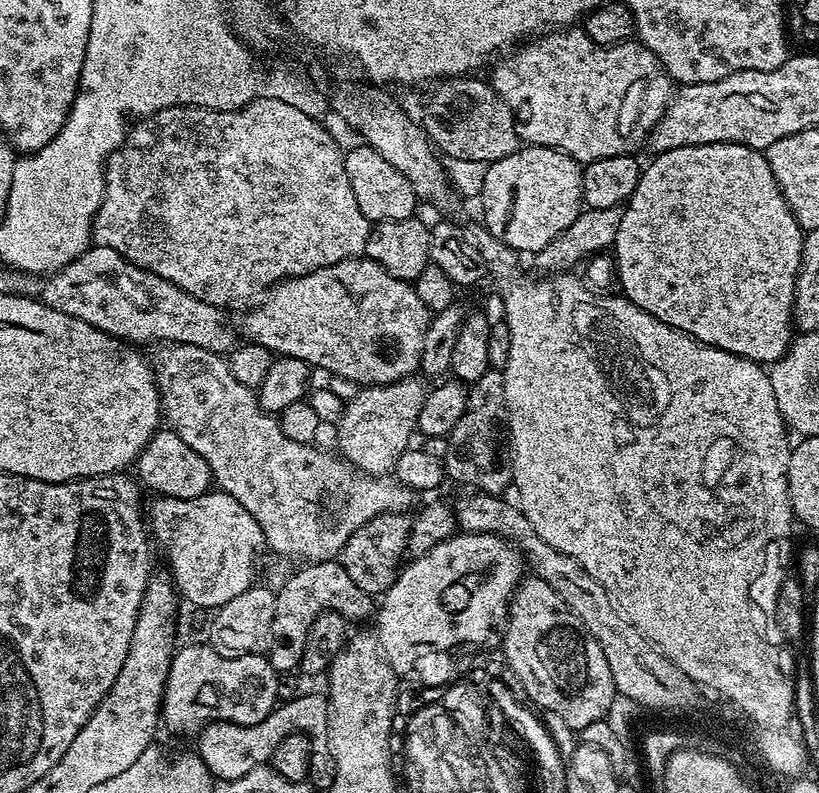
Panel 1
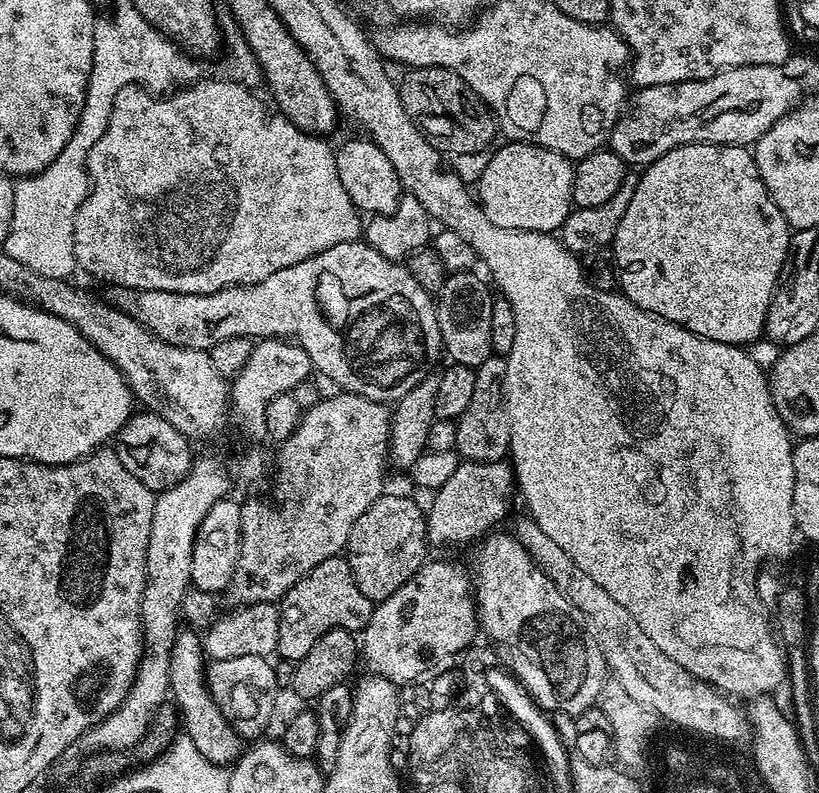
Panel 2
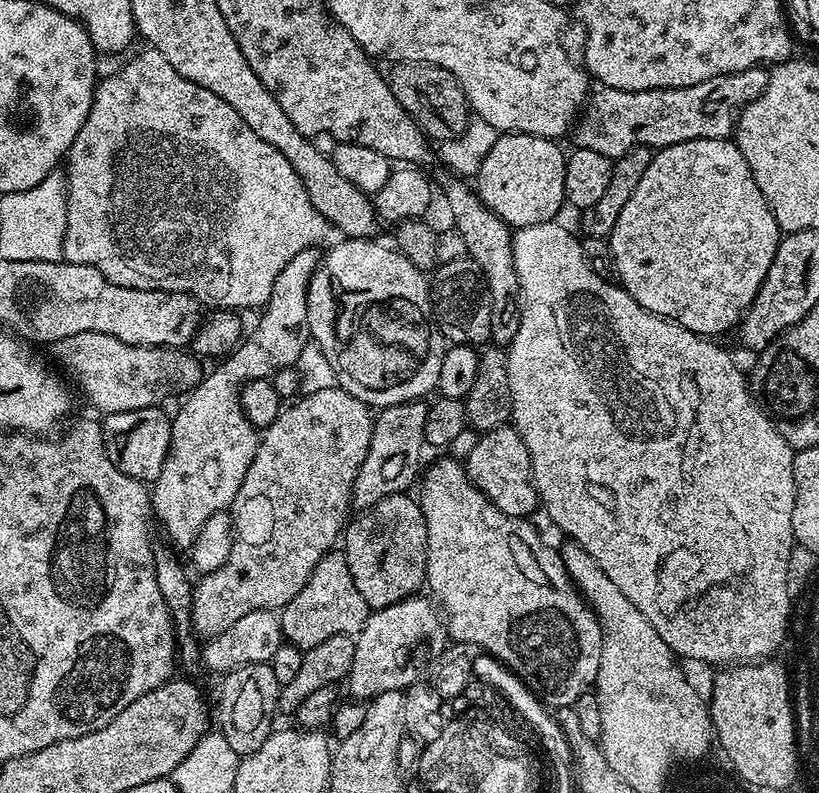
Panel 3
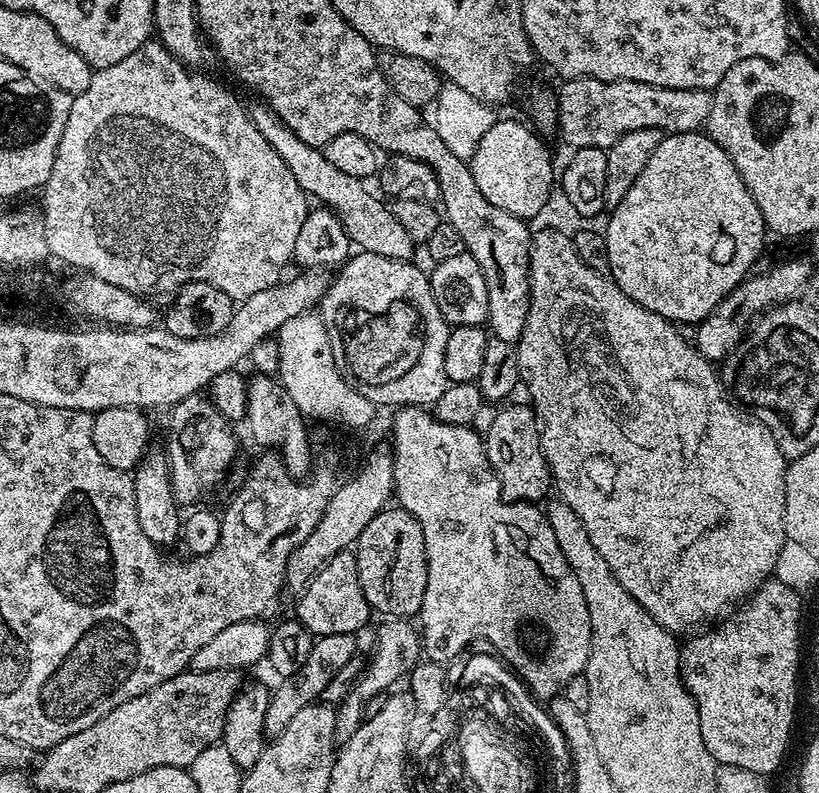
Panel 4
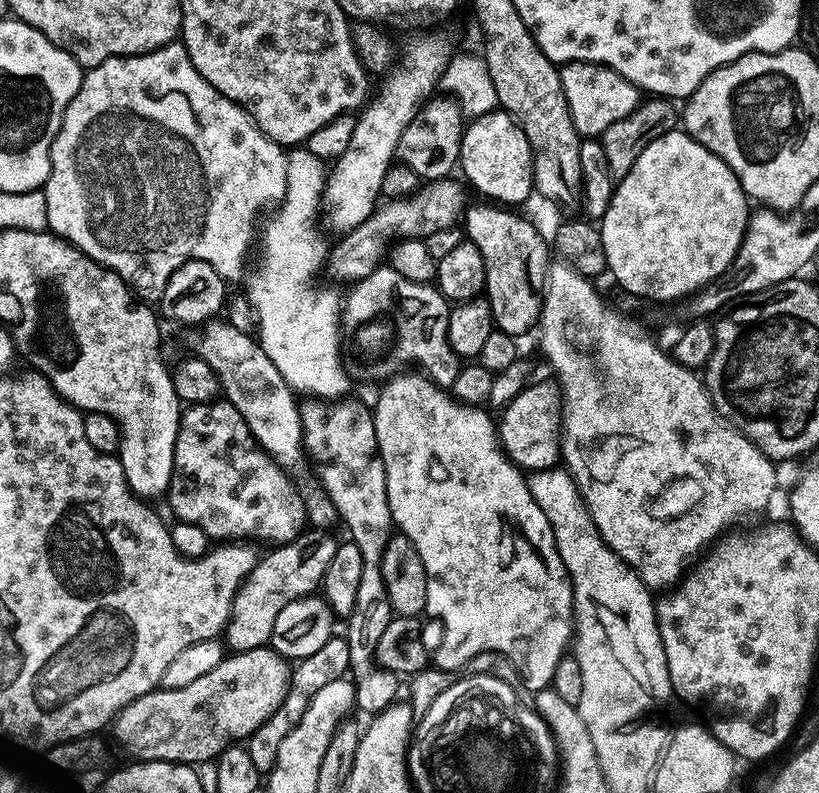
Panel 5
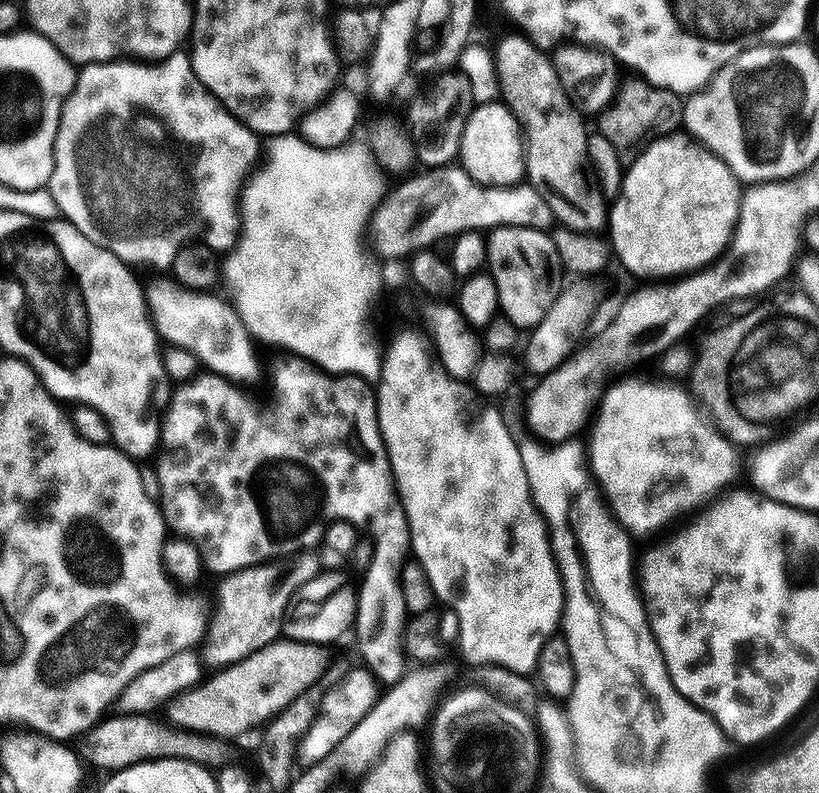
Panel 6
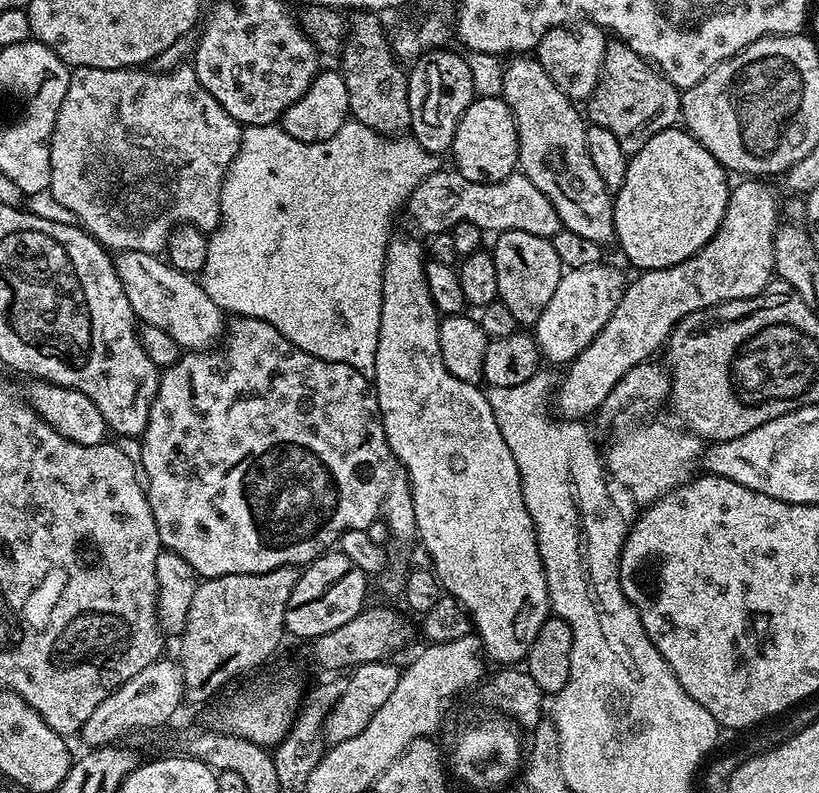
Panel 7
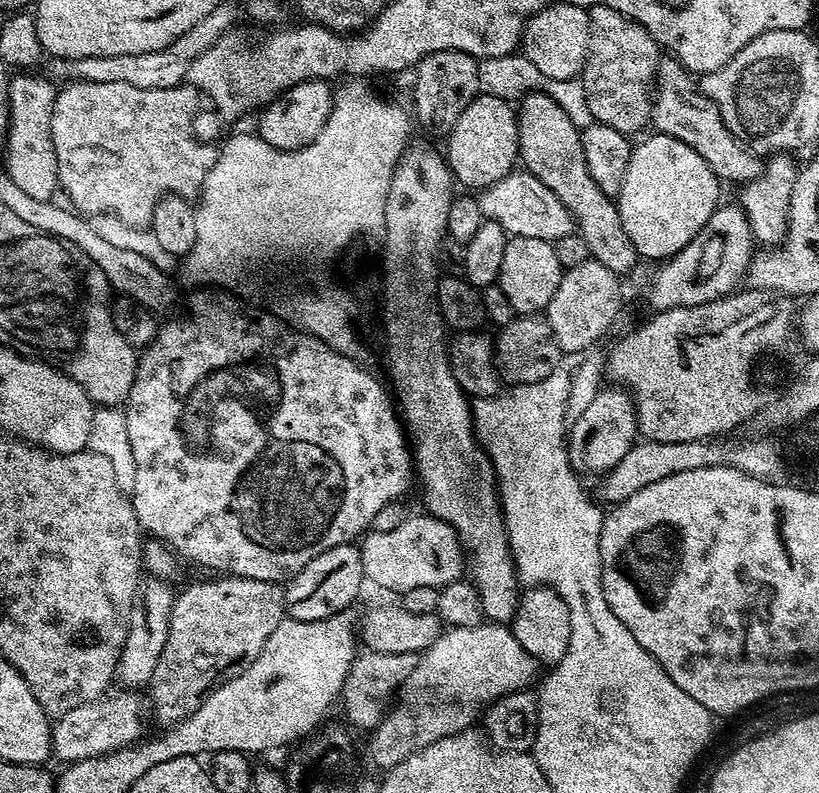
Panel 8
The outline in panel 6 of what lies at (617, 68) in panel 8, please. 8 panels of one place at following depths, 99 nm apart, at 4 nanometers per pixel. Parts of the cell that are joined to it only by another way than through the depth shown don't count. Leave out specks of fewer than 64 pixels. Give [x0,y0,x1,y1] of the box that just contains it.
[598,78,684,166]

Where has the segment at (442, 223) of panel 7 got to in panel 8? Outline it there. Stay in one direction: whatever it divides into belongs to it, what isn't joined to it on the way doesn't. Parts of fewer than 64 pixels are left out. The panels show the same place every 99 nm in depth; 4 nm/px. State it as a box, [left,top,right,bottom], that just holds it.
[478,170,574,242]

